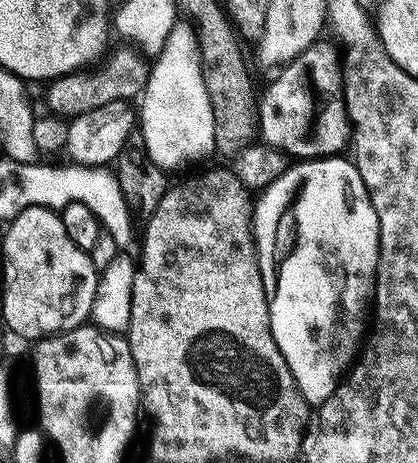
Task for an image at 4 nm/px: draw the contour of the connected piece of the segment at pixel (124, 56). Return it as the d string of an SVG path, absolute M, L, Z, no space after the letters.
M124 46L114 53L109 53L110 61L99 72L89 74L71 74L59 76L45 85L46 104L51 108L53 115L58 118L73 118L92 110L96 106L104 106L116 100L133 101L141 93L148 75L148 64L141 52L133 47Z

